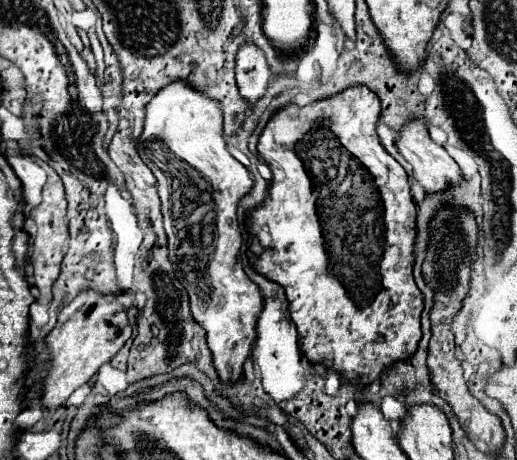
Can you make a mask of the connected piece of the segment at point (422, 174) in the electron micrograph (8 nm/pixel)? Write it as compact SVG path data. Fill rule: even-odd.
M416 118L416 120L406 120L404 126L398 132L398 140L396 140L396 148L400 152L400 156L412 164L414 170L414 178L422 184L422 188L426 192L438 192L438 190L446 190L452 182L458 182L462 172L460 166L452 160L452 156L446 152L444 146L436 144L428 132L428 126L424 124L424 118Z

